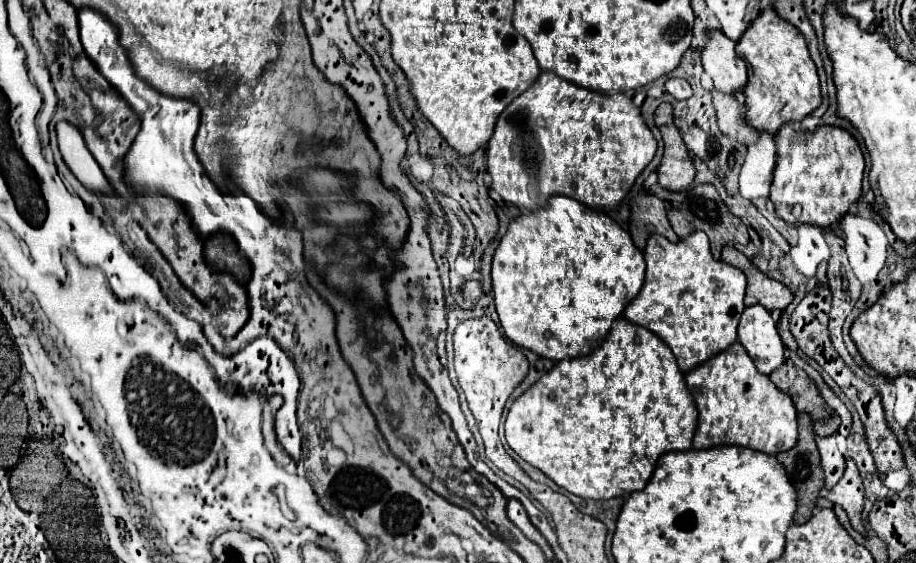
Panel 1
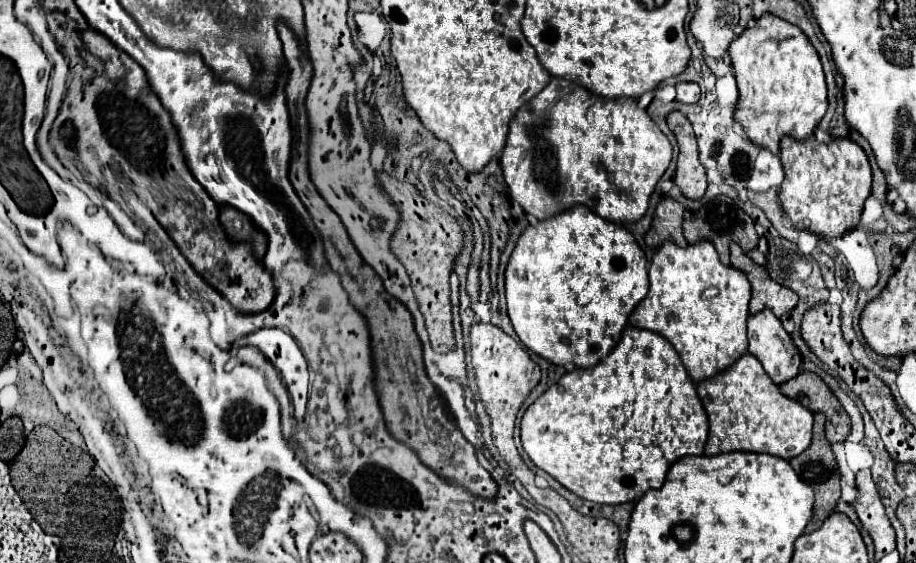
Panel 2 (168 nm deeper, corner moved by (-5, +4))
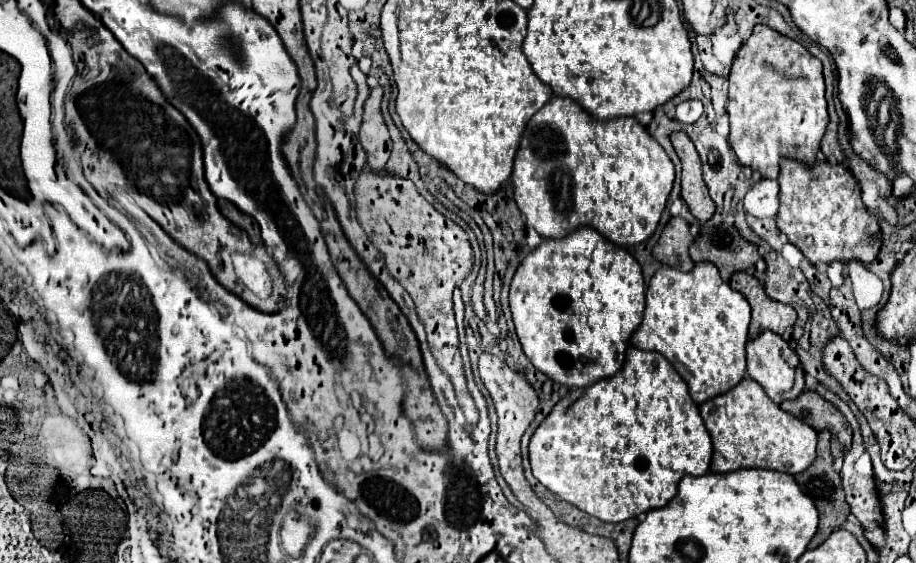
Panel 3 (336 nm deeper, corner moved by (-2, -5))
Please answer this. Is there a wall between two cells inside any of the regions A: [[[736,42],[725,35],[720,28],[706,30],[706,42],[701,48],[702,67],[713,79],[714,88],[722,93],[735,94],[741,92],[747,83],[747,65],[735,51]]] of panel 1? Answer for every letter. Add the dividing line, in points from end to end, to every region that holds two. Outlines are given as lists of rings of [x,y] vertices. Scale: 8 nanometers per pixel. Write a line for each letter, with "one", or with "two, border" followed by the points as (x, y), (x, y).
A: one

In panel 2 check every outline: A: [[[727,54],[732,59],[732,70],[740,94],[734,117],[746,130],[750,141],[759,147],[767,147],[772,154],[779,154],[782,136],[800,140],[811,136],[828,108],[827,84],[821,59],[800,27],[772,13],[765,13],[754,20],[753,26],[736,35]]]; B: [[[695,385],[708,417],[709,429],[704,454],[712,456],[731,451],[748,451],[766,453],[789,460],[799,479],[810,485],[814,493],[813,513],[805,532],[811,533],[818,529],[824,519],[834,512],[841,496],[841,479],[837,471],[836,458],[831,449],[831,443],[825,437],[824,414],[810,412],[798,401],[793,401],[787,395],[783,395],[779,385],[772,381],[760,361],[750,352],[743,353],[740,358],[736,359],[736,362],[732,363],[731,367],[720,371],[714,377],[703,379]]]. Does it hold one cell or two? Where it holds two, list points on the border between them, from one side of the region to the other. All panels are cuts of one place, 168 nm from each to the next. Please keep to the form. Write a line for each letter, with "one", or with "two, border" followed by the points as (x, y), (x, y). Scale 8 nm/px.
A: one
B: two, border (813, 412), (810, 442), (799, 454), (794, 455), (789, 460)

